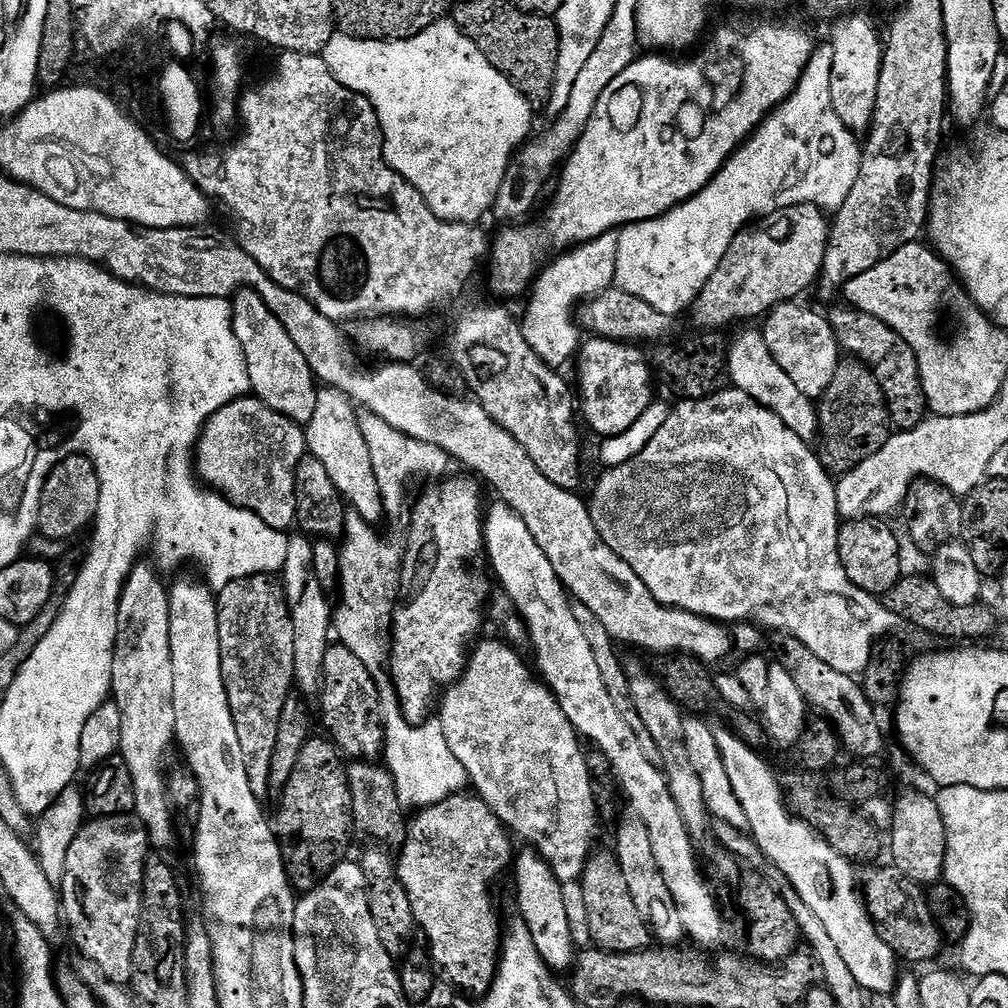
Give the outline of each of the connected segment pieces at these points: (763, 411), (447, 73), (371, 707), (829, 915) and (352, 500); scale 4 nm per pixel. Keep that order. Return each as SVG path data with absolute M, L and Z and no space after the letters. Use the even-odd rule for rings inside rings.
M729 386L723 392L714 392L711 396L703 398L684 399L688 400L682 401L677 408L673 407L669 411L662 430L658 430L658 434L654 434L654 438L646 442L644 449L634 459L617 468L601 471L600 481L597 482L596 489L592 492L592 500L590 499L588 504L588 513L592 516L592 522L602 542L610 546L610 550L614 550L614 554L618 554L618 558L622 558L622 562L626 562L626 566L630 566L630 570L634 570L634 574L642 578L642 582L646 582L646 590L654 594L659 604L665 604L667 608L681 608L717 622L732 620L731 622L751 622L764 630L774 628L778 634L798 638L798 642L814 650L814 654L818 654L822 662L834 666L834 670L847 676L859 677L867 670L867 664L872 658L872 652L878 641L892 634L896 627L901 627L902 621L899 616L895 616L890 609L884 607L877 597L864 592L858 586L854 586L854 582L850 582L838 554L838 534L840 532L834 532L834 530L814 532L818 534L818 540L812 538L814 556L810 558L810 564L806 562L808 546L804 546L804 542L808 542L806 540L808 532L792 524L792 506L798 506L798 504L792 500L794 496L780 496L780 492L774 492L774 484L772 484L774 472L784 484L794 480L796 474L802 474L802 478L806 478L808 496L810 498L814 496L818 506L828 506L826 504L830 500L828 496L836 496L837 481L824 467L823 459L817 453L815 456L811 452L812 448L808 442L798 438L797 434L794 434L794 431L790 430L790 427L786 426L777 414L772 413L766 406L759 405L754 398L750 398L749 394L736 387Z
M451 18L440 20L438 23L430 25L426 30L422 30L417 36L411 36L405 40L359 40L357 36L337 34L330 38L330 42L326 42L322 55L334 79L342 82L342 86L362 94L374 106L380 123L380 134L384 138L384 161L403 180L407 180L409 184L413 184L419 190L422 198L428 204L428 209L439 220L451 220L454 224L475 225L480 222L480 219L486 216L486 213L496 202L496 195L502 186L502 178L506 178L508 165L512 163L513 157L521 145L533 135L533 101L488 61L486 54L482 54L482 50L478 50L476 43L460 31L456 21Z
M342 643L330 644L324 653L319 700L329 737L347 759L372 762L381 757L384 722L377 684L364 662Z
M718 726L713 727L711 731L720 750L720 757L726 766L730 784L734 786L734 794L738 794L738 802L742 802L742 810L746 810L747 831L760 847L761 857L765 861L768 859L788 879L787 887L792 888L798 894L798 898L802 898L802 902L806 902L806 906L814 910L814 914L818 914L818 919L822 921L822 926L826 926L834 946L838 946L838 951L841 952L842 959L849 967L850 974L854 974L858 986L864 989L865 993L878 996L895 993L898 983L898 971L896 972L898 957L892 951L892 947L880 937L871 916L868 915L861 889L858 887L858 876L856 880L857 869L852 861L840 854L825 836L820 835L805 820L801 820L793 813L786 803L784 789L778 776L772 773L771 766L742 737L735 736L728 728Z
M321 387L316 393L314 418L306 426L307 451L330 473L340 495L349 505L356 507L355 515L370 525L379 525L386 516L386 503L370 462L370 450L362 438L360 416L353 401L336 388ZM353 408L353 409L352 409ZM356 411L356 412L355 412Z

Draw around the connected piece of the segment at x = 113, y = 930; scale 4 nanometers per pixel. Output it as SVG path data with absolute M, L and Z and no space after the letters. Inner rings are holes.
M132 814L89 819L67 854L62 883L63 915L67 923L72 923L77 946L100 967L99 975L111 984L132 983L140 908L144 904L144 865L149 859L148 832Z

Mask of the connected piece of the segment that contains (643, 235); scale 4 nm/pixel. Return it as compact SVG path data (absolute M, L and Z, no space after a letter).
M817 47L796 84L796 91L760 123L759 128L737 148L720 173L699 194L672 208L664 216L619 229L615 287L642 298L642 302L649 301L650 306L662 314L679 317L679 312L687 308L689 311L695 305L710 274L718 270L718 262L722 262L726 250L730 250L730 242L734 242L736 235L753 222L795 204L812 204L825 210L837 210L843 206L860 173L862 148L858 140L856 144L854 132L839 120L832 109L831 70L831 47Z

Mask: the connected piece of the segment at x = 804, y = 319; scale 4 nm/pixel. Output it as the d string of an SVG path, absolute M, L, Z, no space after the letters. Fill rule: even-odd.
M789 302L777 304L763 317L762 323L764 341L775 361L798 386L801 394L813 402L819 401L829 386L836 383L842 371L842 347L836 339L831 319L812 308L803 308L800 302Z

